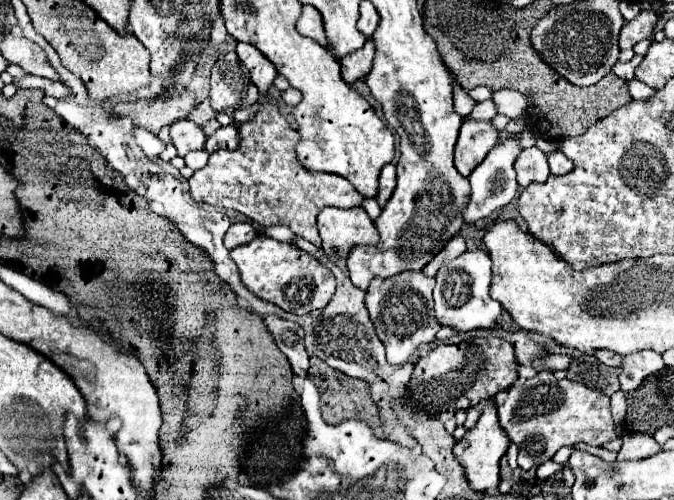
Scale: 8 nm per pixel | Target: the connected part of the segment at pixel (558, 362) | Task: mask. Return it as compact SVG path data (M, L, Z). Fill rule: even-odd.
M550 354L546 356L546 360L542 360L542 364L546 364L546 368L554 368L554 370L566 370L570 366L572 358L570 356L560 356L560 354Z

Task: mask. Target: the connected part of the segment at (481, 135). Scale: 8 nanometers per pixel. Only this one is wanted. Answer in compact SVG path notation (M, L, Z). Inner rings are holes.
M464 120L454 150L456 170L462 176L470 176L470 172L486 158L498 138L500 132L496 132L490 122Z

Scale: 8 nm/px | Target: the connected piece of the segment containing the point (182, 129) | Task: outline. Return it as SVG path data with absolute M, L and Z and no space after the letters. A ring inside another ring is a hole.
M188 120L172 124L170 126L170 138L178 150L178 156L186 156L192 150L202 150L204 142L206 142L202 128L194 122L188 122Z

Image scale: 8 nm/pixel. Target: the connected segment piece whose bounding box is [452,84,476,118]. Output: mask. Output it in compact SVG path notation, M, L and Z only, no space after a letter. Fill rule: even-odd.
M454 84L452 88L452 96L454 96L454 112L458 112L462 118L466 116L466 112L470 112L470 108L474 108L474 100L466 94L464 88L460 88L458 84Z

